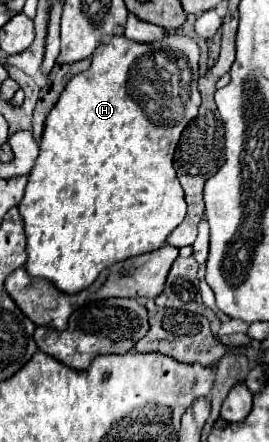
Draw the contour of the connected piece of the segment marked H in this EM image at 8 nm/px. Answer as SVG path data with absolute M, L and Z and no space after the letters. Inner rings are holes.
M168 32L166 38L162 38L162 42L156 42L154 46L150 44L142 44L142 42L130 42L124 36L118 38L110 38L108 42L102 42L98 46L98 50L92 56L92 64L86 72L76 74L66 90L62 92L60 100L56 102L56 106L52 108L52 112L46 118L44 124L44 134L40 140L40 156L36 158L32 172L28 176L28 186L26 186L26 194L22 198L22 202L18 204L20 214L24 218L24 230L26 230L26 252L28 252L28 260L26 260L26 272L30 272L30 276L40 276L40 278L48 278L50 282L54 282L54 286L58 286L58 290L66 292L66 294L76 294L84 288L88 288L98 274L120 260L126 260L130 256L138 256L138 254L146 254L152 250L158 250L166 244L166 238L172 230L176 230L176 226L184 220L186 216L186 202L184 191L176 170L172 166L172 158L176 152L176 144L180 140L182 130L188 126L188 122L192 118L196 118L198 108L200 108L200 94L198 94L198 60L200 60L200 46L194 38L184 36L184 34L176 34L176 32Z

